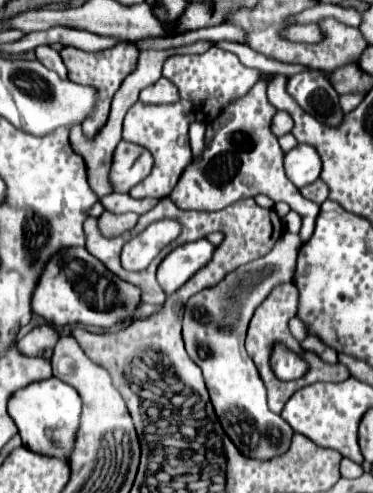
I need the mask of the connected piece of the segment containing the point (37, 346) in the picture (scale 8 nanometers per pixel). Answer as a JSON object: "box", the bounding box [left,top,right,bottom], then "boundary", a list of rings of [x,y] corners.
{"box":[18,325,58,357],"boundary":[[[40,325],[40,327],[34,327],[24,339],[18,341],[18,349],[24,353],[24,355],[30,355],[30,357],[50,357],[52,355],[52,343],[58,341],[58,333],[52,325]]]}

